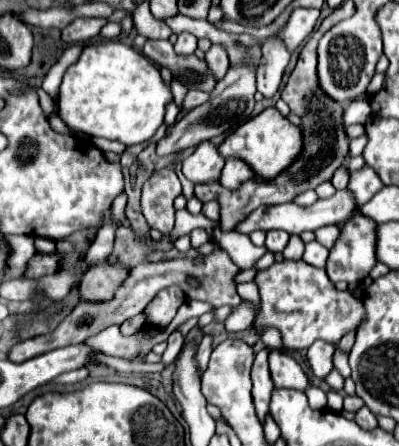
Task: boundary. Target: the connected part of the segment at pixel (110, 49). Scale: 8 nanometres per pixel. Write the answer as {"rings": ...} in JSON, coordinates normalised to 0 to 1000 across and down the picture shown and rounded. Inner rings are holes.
{"rings":[[[261,90],[206,112],[150,193],[150,265],[190,296],[296,314],[316,327],[371,318],[411,274],[411,251],[431,224],[431,202],[401,170],[401,152],[356,117],[301,90]]]}

